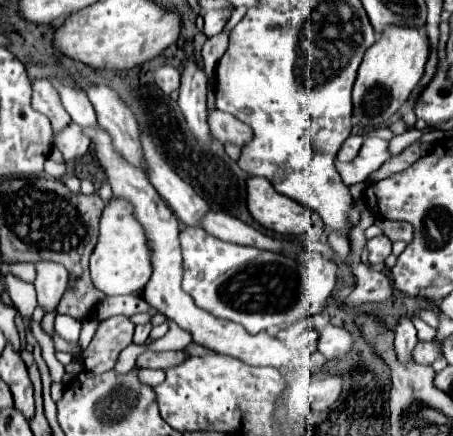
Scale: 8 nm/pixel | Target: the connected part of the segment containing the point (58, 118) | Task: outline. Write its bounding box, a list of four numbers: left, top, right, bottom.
[33,80,71,138]

